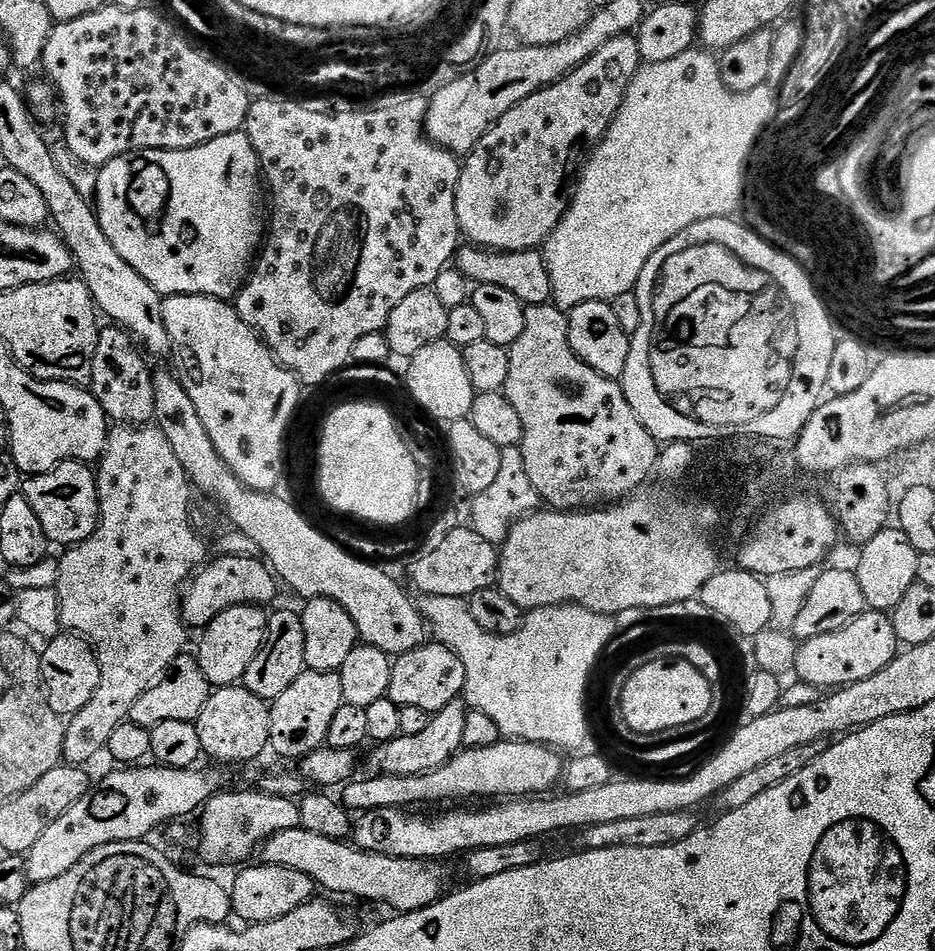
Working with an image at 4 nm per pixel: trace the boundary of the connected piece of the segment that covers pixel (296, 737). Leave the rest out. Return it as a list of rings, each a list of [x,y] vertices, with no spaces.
[[[304,671],[276,700],[271,701],[270,738],[271,751],[285,756],[288,760],[299,762],[314,750],[325,747],[330,734],[330,722],[334,714],[344,705],[342,678],[339,672]]]

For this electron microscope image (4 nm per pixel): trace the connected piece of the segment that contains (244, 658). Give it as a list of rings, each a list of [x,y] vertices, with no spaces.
[[[243,604],[218,614],[218,618],[214,618],[214,622],[210,622],[207,628],[203,629],[200,652],[195,653],[195,658],[213,689],[230,688],[243,681],[250,662],[254,662],[258,650],[264,645],[268,618],[269,613],[263,607]]]

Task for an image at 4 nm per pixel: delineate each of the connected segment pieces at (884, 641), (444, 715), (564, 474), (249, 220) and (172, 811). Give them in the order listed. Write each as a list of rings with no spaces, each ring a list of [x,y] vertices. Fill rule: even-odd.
[[[866,610],[858,618],[854,618],[842,630],[830,630],[830,634],[818,634],[818,638],[810,638],[800,644],[796,655],[794,676],[796,680],[806,682],[821,690],[835,690],[854,682],[862,682],[866,678],[874,678],[882,666],[890,663],[898,654],[898,641],[894,634],[892,617],[887,612]]]
[[[463,699],[455,700],[450,702],[450,706],[442,706],[442,710],[431,713],[426,730],[422,730],[422,734],[399,736],[389,744],[375,745],[368,756],[367,771],[373,776],[413,776],[438,770],[464,748],[462,733],[469,711]]]
[[[555,303],[527,305],[524,310],[524,317],[526,318],[526,326],[522,330],[518,342],[514,342],[512,347],[508,349],[510,374],[506,377],[506,386],[503,393],[510,402],[510,406],[514,406],[514,410],[518,410],[518,418],[522,418],[524,433],[519,448],[522,458],[525,459],[526,473],[530,476],[534,490],[540,495],[541,501],[549,509],[558,512],[578,512],[611,506],[619,501],[629,499],[633,494],[639,493],[643,489],[640,487],[647,482],[648,475],[652,471],[654,473],[657,471],[662,451],[661,445],[649,434],[646,426],[642,426],[642,422],[638,422],[638,414],[634,414],[634,410],[630,410],[630,402],[626,402],[623,387],[617,381],[606,378],[602,374],[598,374],[590,366],[586,366],[586,362],[582,362],[582,358],[578,358],[578,354],[574,354],[574,350],[568,341],[567,315],[557,308]]]
[[[241,130],[222,138],[214,138],[190,150],[142,150],[114,158],[99,169],[94,207],[106,238],[110,238],[110,246],[114,246],[114,250],[122,254],[125,262],[134,266],[134,270],[138,270],[138,274],[142,274],[142,278],[146,278],[146,282],[150,282],[150,286],[154,286],[154,290],[161,296],[213,296],[219,300],[231,301],[247,281],[257,259],[258,249],[266,236],[266,212],[260,209],[260,188],[262,192],[260,159],[250,138]]]
[[[148,764],[115,770],[116,772],[110,773],[101,781],[98,780],[70,810],[58,818],[49,829],[42,832],[42,838],[38,838],[38,842],[34,842],[34,846],[26,854],[28,879],[32,884],[50,882],[50,878],[59,878],[61,874],[66,874],[66,870],[78,866],[78,862],[86,854],[90,854],[102,846],[114,842],[145,839],[160,824],[167,826],[173,822],[183,821],[188,818],[184,816],[190,815],[191,812],[199,813],[207,804],[208,799],[225,787],[223,774],[215,772],[212,768],[200,772],[199,767],[163,768],[157,764]]]

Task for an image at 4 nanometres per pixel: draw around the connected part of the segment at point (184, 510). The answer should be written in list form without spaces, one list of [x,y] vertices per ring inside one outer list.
[[[155,426],[113,427],[108,433],[108,445],[103,456],[98,461],[95,474],[96,489],[98,490],[98,498],[100,499],[100,521],[94,530],[94,534],[90,534],[90,538],[86,538],[81,544],[71,545],[65,551],[68,553],[65,556],[61,555],[59,557],[60,579],[55,584],[56,593],[60,599],[61,625],[65,629],[75,630],[92,645],[92,649],[95,650],[96,657],[98,658],[98,670],[100,671],[100,681],[98,682],[98,690],[94,690],[94,698],[90,698],[90,702],[86,702],[86,706],[82,706],[82,710],[78,710],[78,714],[67,721],[64,730],[64,760],[69,764],[75,764],[77,766],[87,765],[89,763],[87,760],[94,759],[99,752],[103,753],[107,749],[108,743],[110,742],[110,734],[114,734],[116,727],[128,720],[130,706],[134,706],[136,699],[145,690],[158,683],[165,670],[185,651],[184,632],[186,633],[186,625],[184,623],[184,616],[180,613],[182,593],[193,573],[210,556],[207,542],[196,533],[196,528],[192,525],[192,516],[188,513],[192,508],[194,489],[190,481],[188,481],[186,470],[182,470],[182,462],[178,462],[178,457],[174,454],[173,448],[170,447],[170,441],[166,439],[166,434],[162,434],[160,428]]]

